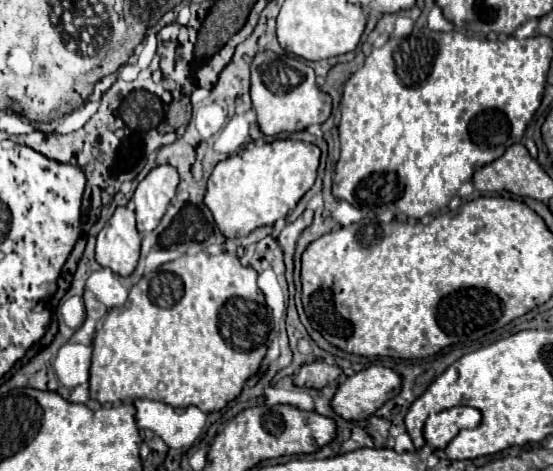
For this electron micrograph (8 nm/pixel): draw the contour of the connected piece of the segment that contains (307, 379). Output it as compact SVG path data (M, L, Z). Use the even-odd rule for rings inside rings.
M314 361L310 365L302 365L298 375L294 377L296 387L306 387L306 389L322 389L330 383L334 383L340 375L340 367L336 365L326 365L324 361Z

